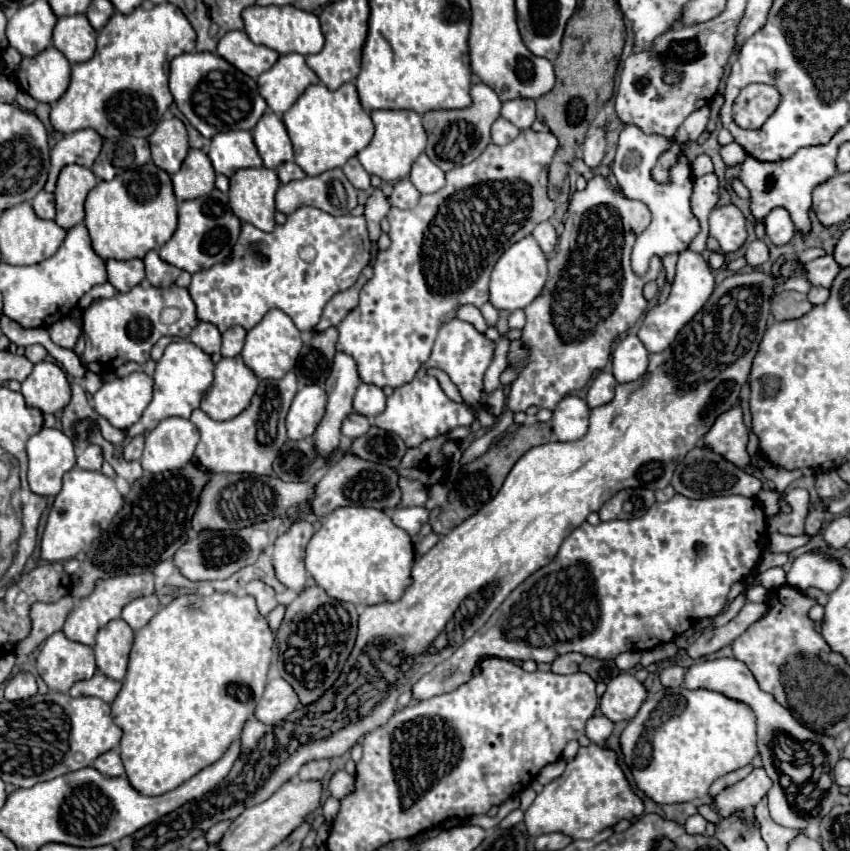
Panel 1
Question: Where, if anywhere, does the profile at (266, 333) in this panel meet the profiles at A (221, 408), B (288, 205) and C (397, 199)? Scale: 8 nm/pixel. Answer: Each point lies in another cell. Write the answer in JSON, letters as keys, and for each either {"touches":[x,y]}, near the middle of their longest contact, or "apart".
{"A":{"touches":[249,367]},"B":"apart","C":"apart"}

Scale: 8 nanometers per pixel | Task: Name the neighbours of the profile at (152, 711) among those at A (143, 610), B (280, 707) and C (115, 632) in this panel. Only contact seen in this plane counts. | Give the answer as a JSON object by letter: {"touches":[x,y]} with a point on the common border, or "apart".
{"A":{"touches":[148,622]},"B":{"touches":[259,699]},"C":{"touches":[128,656]}}

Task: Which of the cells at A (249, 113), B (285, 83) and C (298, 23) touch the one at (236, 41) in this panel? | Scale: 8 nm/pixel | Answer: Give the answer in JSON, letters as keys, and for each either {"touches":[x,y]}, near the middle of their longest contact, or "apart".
{"A":{"touches":[235,66]},"B":{"touches":[269,67]},"C":{"touches":[260,44]}}

